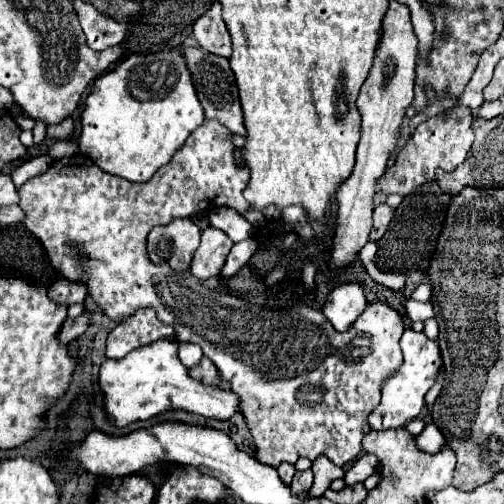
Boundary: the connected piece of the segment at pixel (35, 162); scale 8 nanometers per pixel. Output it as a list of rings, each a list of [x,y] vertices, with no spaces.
[[[47,154],[23,162],[21,166],[15,168],[11,173],[16,187],[21,187],[27,180],[35,178],[35,176],[39,176],[39,174],[43,174],[43,172],[49,168],[51,162],[53,162],[53,160],[51,160]]]

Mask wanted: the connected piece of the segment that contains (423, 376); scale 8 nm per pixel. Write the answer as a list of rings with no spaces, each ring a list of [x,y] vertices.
[[[405,330],[403,338],[401,338],[401,350],[403,350],[401,368],[383,382],[381,402],[371,412],[371,416],[367,416],[367,424],[371,430],[401,428],[403,424],[411,422],[425,406],[425,394],[433,386],[433,378],[441,366],[441,352],[439,352],[437,342],[429,340],[423,332]]]

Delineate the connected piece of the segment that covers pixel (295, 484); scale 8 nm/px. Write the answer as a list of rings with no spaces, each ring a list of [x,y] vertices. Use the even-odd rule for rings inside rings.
[[[311,470],[297,472],[293,482],[291,482],[291,490],[293,492],[309,492],[311,486],[313,486],[313,472]]]

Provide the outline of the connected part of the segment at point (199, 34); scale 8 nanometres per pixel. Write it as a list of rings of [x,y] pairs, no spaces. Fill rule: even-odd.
[[[213,4],[195,24],[193,36],[205,52],[219,54],[223,58],[231,56],[231,36],[221,18],[221,4]]]

